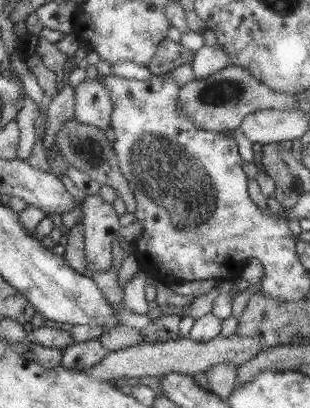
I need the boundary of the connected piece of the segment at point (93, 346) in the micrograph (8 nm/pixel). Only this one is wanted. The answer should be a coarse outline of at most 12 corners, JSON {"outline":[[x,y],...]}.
{"outline":[[100,339],[74,343],[62,350],[61,365],[88,370],[104,360]]}

